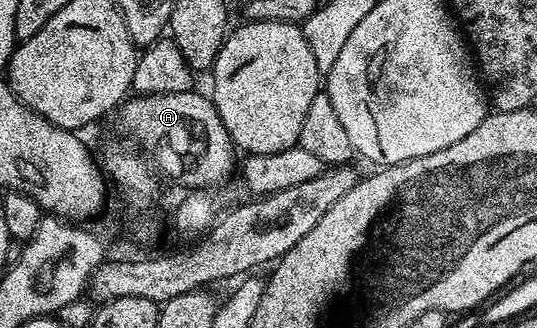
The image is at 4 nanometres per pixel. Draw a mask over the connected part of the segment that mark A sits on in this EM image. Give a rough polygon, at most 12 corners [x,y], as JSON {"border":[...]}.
{"border":[[197,90],[133,94],[117,124],[162,177],[213,190],[233,139]]}

